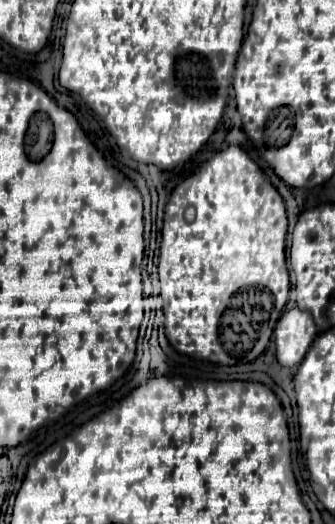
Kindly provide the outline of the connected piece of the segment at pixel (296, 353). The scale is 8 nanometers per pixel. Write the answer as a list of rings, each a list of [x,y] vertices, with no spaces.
[[[289,309],[281,315],[275,327],[275,345],[277,345],[277,361],[283,367],[297,367],[313,339],[317,337],[317,327],[313,323],[311,313],[301,309]]]

